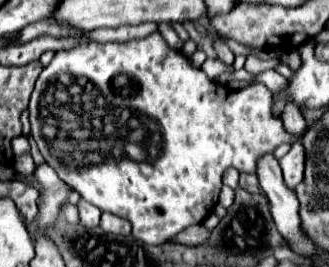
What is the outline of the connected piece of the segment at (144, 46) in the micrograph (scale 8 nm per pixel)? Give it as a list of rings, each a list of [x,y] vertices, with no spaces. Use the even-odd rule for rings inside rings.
[[[158,32],[146,38],[134,38],[128,42],[86,42],[70,50],[58,50],[52,62],[42,70],[40,78],[36,80],[36,88],[32,92],[28,112],[30,112],[30,124],[32,124],[32,138],[36,140],[44,160],[58,172],[58,176],[72,190],[76,190],[82,200],[98,206],[102,212],[112,212],[120,218],[126,218],[132,224],[132,236],[136,236],[136,240],[142,240],[146,244],[164,244],[170,238],[174,238],[178,232],[186,230],[188,226],[204,222],[204,218],[214,210],[218,202],[218,194],[222,188],[222,174],[226,168],[232,166],[240,172],[254,174],[256,160],[260,156],[272,154],[274,148],[284,142],[296,140],[284,130],[282,120],[272,116],[272,92],[266,86],[254,84],[242,90],[230,90],[214,80],[208,80],[208,76],[200,68],[190,66],[188,58],[182,52],[172,50]],[[86,140],[94,144],[92,150],[86,150]]]

